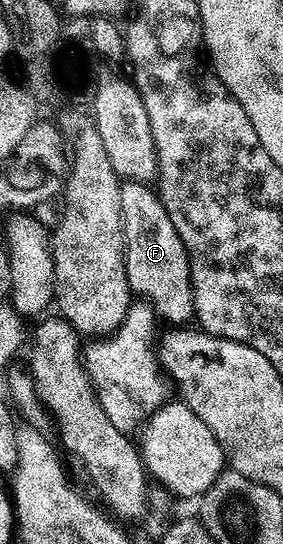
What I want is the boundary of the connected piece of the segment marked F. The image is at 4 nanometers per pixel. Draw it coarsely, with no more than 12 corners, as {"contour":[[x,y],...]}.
{"contour":[[124,181],[129,289],[168,323],[196,311],[192,267],[159,192]]}

